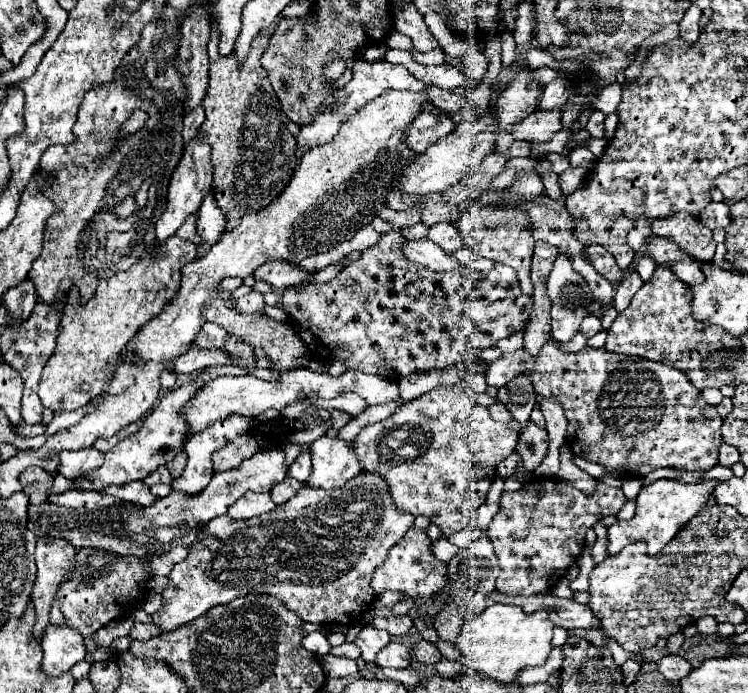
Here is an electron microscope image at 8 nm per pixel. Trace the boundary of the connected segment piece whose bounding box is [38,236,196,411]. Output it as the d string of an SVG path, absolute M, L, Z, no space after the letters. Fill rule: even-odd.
M172 236L160 249L160 259L152 261L150 257L142 257L128 271L116 273L108 281L100 281L96 295L86 303L78 305L68 301L64 305L60 333L56 339L56 349L48 359L42 379L40 379L40 401L44 407L58 409L78 409L84 407L92 397L92 393L101 393L104 385L114 373L118 361L132 361L144 366L144 361L137 355L122 355L122 349L128 345L134 335L172 301L174 293L180 285L180 269L194 261L196 245ZM90 383L92 393L82 393L80 385Z

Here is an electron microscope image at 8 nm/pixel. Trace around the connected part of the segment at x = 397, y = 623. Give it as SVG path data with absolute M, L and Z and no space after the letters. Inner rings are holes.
M384 615L384 617L376 617L372 625L388 631L392 637L400 637L412 629L412 619L408 615Z

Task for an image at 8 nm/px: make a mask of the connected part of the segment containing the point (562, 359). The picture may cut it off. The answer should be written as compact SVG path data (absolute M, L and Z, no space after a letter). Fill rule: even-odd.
M550 339L536 357L520 349L504 353L502 359L490 363L486 385L502 387L512 377L518 377L518 373L526 373L532 379L532 385L540 397L554 397L560 401L568 419L566 445L570 447L570 451L586 461L600 463L610 473L624 471L632 477L636 475L638 479L642 479L658 467L706 473L718 463L718 447L722 445L722 417L718 415L714 405L704 401L700 391L686 379L686 375L678 373L678 369L670 365L652 363L638 357L622 357L618 353L606 351L604 347L564 353Z

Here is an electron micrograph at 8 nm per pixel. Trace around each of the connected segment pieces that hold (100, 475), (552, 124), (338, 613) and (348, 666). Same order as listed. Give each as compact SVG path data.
M192 379L190 383L168 391L156 409L152 409L146 417L144 417L144 425L140 431L136 431L134 435L122 439L118 445L114 445L108 453L104 463L90 471L90 473L82 473L82 477L72 479L76 483L78 491L102 491L110 485L126 485L132 481L142 481L144 477L148 477L158 465L166 465L166 461L170 461L170 457L174 457L176 453L182 451L182 443L186 439L186 423L180 417L180 409L194 397L194 393L198 389L202 389L204 383L198 379Z
M550 109L550 111L534 111L530 117L517 126L522 126L519 130L519 138L526 141L548 141L562 129L562 111L560 109Z
M360 473L340 489L314 489L304 485L290 501L276 509L246 519L232 521L220 515L206 525L206 539L194 543L184 561L176 563L168 575L170 585L162 591L162 607L152 615L152 623L162 633L172 633L178 627L198 619L214 605L230 603L234 597L248 593L268 593L278 597L308 623L320 625L348 625L362 617L374 601L370 587L372 573L386 559L390 547L398 543L412 527L414 517L402 513L390 499L388 487L376 473Z
M334 655L322 657L322 667L328 677L350 677L358 671L358 665L354 659L340 659Z

